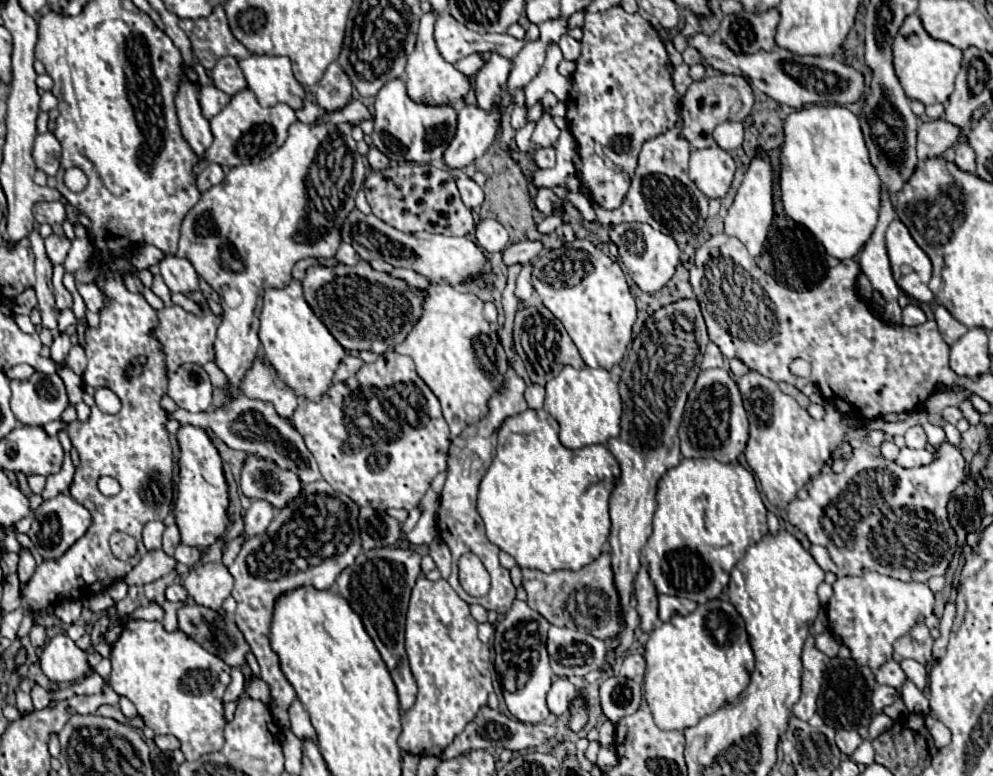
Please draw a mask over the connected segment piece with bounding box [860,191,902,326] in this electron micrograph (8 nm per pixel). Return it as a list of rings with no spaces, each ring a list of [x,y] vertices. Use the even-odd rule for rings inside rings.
[[[886,191],[881,193],[882,204],[880,206],[880,218],[878,224],[874,228],[872,238],[866,242],[864,250],[860,252],[860,266],[864,268],[862,272],[868,276],[868,280],[872,282],[874,290],[878,290],[888,302],[884,308],[884,320],[890,324],[900,324],[902,320],[902,310],[898,306],[898,294],[900,288],[896,286],[894,278],[892,278],[892,270],[890,270],[890,262],[888,262],[888,254],[886,254],[886,246],[884,246],[884,232],[888,228],[888,224],[896,218],[890,194]]]

